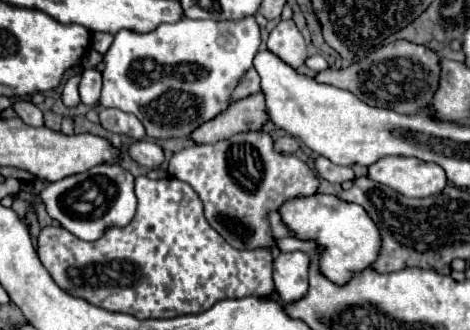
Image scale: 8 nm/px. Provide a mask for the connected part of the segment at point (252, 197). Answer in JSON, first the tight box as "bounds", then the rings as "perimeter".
{"bounds":[169,131,317,255],"perimeter":[[[249,131],[213,145],[189,145],[169,161],[169,175],[189,183],[203,203],[207,223],[235,249],[269,249],[279,255],[271,231],[269,213],[295,197],[317,193],[317,173],[297,155],[275,153],[273,139],[265,131]]]}

